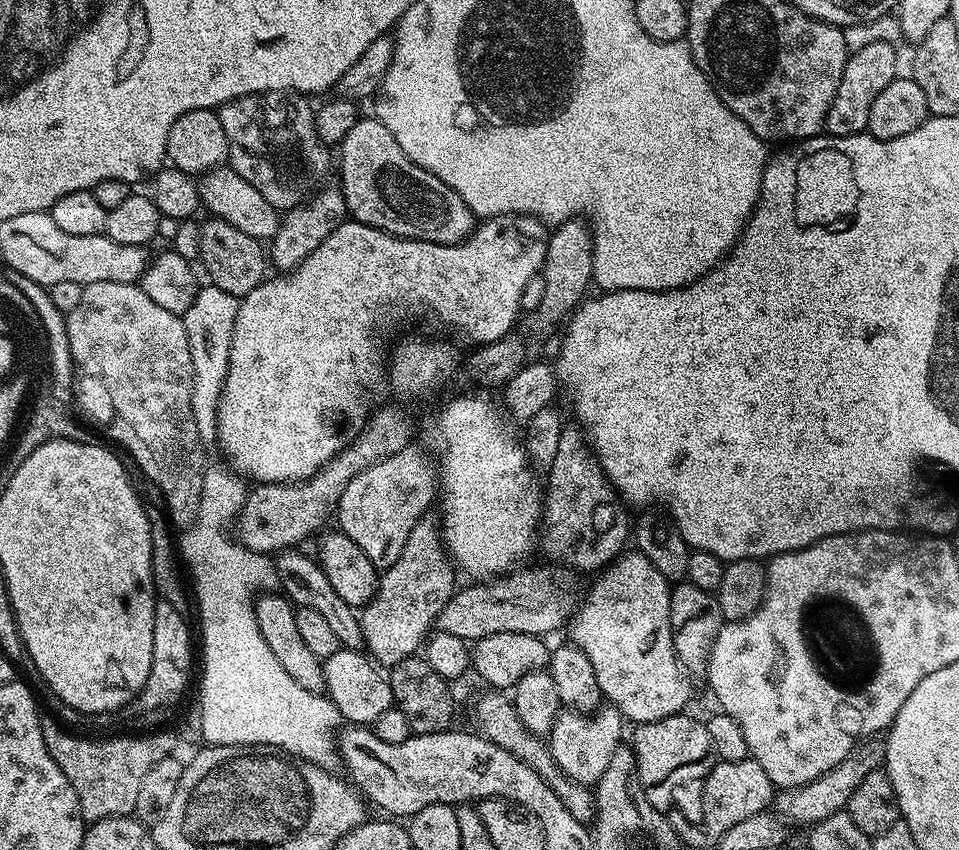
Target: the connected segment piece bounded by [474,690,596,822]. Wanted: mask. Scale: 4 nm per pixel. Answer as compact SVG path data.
M488 690L485 693L485 696L476 704L475 731L485 740L492 742L494 746L500 746L502 750L514 754L514 758L526 762L526 766L530 766L530 770L534 770L534 774L538 774L538 778L542 778L542 782L546 782L546 786L550 786L550 790L554 790L554 794L562 800L562 806L566 806L566 810L570 810L572 817L585 822L595 821L596 797L593 789L589 785L574 782L569 776L562 774L562 770L550 754L547 743L522 726L516 713L515 703L509 697L508 700L504 697L507 695L496 690Z

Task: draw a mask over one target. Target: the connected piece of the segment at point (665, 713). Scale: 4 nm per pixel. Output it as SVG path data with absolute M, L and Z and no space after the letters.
M628 550L617 556L607 568L603 569L602 574L597 575L593 580L596 581L593 582L592 589L588 592L588 597L585 600L583 597L579 601L578 607L570 621L570 629L572 628L570 640L571 643L576 645L578 650L582 650L582 654L586 654L586 658L590 658L590 666L594 666L594 674L598 678L601 697L611 707L618 709L625 721L632 723L633 720L633 725L636 726L658 722L662 718L681 715L687 709L684 707L688 704L689 677L682 671L680 662L676 658L676 651L672 645L672 627L670 626L670 594L672 593L672 588L670 587L668 577L658 574L658 570L650 563L650 558L646 558L641 552Z

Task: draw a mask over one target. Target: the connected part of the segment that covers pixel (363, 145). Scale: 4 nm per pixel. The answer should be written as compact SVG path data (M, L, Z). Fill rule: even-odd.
M360 118L354 126L350 126L350 134L346 134L346 138L338 146L338 172L339 168L338 187L344 194L348 216L366 226L389 232L391 236L399 236L402 240L425 240L435 244L460 244L478 223L466 202L462 202L462 198L454 194L454 190L446 186L446 182L406 158L398 142L394 142L394 134L390 134L390 130L386 130L386 126L382 126L378 119Z

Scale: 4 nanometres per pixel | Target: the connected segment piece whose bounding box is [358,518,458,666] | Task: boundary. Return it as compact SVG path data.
M431 518L418 521L414 530L410 530L410 538L406 538L406 546L402 546L402 554L398 554L398 562L383 569L375 598L359 609L367 655L380 666L391 666L407 656L417 655L441 610L457 591L456 576L457 569L444 547L437 521L436 524Z

